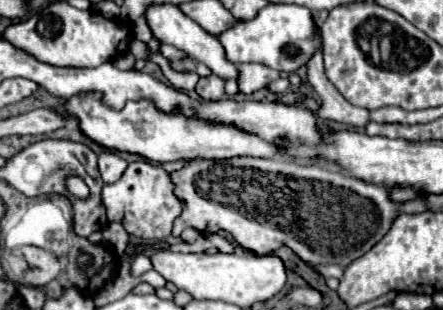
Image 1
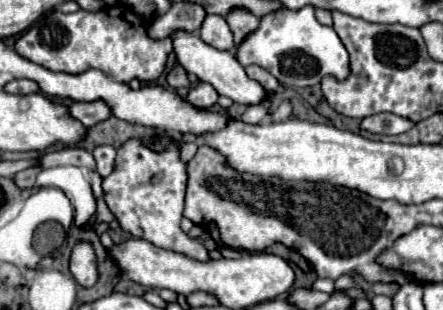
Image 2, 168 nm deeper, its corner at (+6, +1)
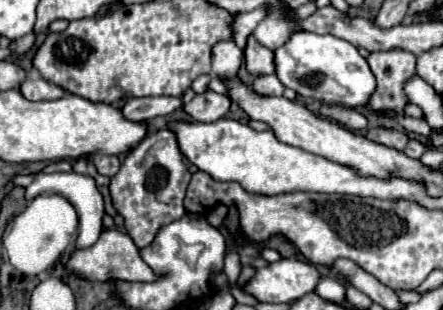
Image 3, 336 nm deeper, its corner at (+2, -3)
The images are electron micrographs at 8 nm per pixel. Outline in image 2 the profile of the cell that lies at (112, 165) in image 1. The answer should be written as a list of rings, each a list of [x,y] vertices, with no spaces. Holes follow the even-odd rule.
[[[103,145],[103,147],[95,147],[93,157],[97,161],[97,171],[101,177],[107,177],[113,171],[115,165],[115,149],[111,145]]]

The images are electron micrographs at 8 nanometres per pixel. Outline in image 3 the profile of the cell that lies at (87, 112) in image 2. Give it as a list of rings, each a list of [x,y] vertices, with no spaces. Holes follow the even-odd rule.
[[[139,97],[139,99],[129,99],[121,107],[121,113],[129,121],[143,121],[157,115],[169,115],[181,105],[183,103],[179,97]]]

